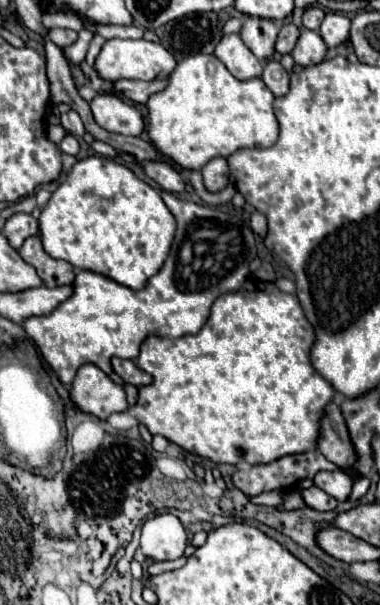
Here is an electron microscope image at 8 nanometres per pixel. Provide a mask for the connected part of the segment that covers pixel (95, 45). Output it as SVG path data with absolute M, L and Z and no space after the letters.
M95 34L95 38L91 40L89 50L87 50L87 58L85 58L85 62L87 62L91 68L95 68L95 58L99 56L99 52L101 52L101 48L103 48L105 42L107 42L107 40L105 40L103 36L99 36L99 34Z

